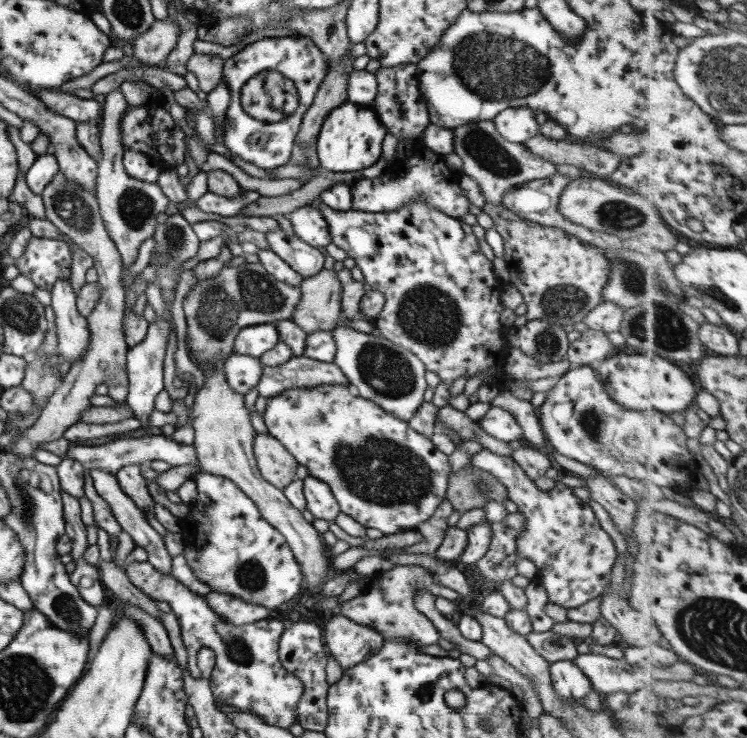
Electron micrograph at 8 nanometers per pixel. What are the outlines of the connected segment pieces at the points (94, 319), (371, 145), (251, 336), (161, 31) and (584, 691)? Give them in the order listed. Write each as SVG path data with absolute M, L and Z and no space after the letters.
M59 170L54 179L44 187L41 198L46 210L46 219L92 256L93 266L98 274L97 283L100 284L100 299L98 305L92 309L92 313L86 317L90 328L90 343L86 347L86 353L80 357L80 361L71 364L70 370L52 392L53 396L41 411L42 414L36 423L16 437L7 448L9 452L16 453L21 458L32 458L36 449L44 448L46 443L62 438L66 430L72 424L78 423L83 413L93 406L91 397L96 395L96 388L100 384L108 387L109 396L118 403L127 400L129 386L126 372L129 346L122 330L126 290L120 282L124 264L116 244L108 236L100 216L97 197L92 191L82 187L78 181L70 181L68 177L64 177L64 173Z
M346 102L330 111L315 146L320 165L332 172L362 171L383 156L383 142L387 130L373 106Z
M272 323L257 324L243 328L234 340L233 352L260 358L280 341L278 330Z
M169 16L164 20L154 18L154 24L133 41L134 56L141 64L154 67L165 61L173 52L180 37L180 26Z
M560 660L549 666L551 684L560 698L583 702L586 695L593 691L590 679L571 660Z

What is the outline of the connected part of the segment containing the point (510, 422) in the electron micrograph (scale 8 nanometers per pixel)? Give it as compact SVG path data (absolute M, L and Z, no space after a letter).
M492 407L479 423L489 436L508 443L518 441L523 436L522 428L514 416L504 408Z

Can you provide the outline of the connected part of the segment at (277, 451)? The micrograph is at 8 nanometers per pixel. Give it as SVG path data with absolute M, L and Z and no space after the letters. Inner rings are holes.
M256 434L253 454L260 475L275 488L284 489L296 477L298 462L294 456L269 434Z

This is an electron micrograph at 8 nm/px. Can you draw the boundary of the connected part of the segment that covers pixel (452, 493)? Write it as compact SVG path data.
M467 465L458 473L450 474L446 499L461 515L473 508L483 509L488 502L503 503L508 499L508 490L488 472Z

